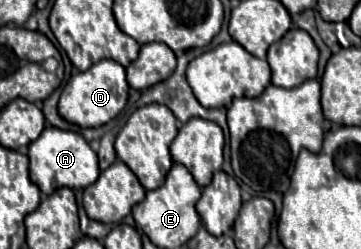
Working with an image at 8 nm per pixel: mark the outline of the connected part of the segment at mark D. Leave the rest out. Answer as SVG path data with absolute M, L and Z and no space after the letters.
M100 60L86 72L78 72L72 80L64 86L58 102L58 114L80 128L96 128L110 122L128 100L128 82L126 70L114 60Z

